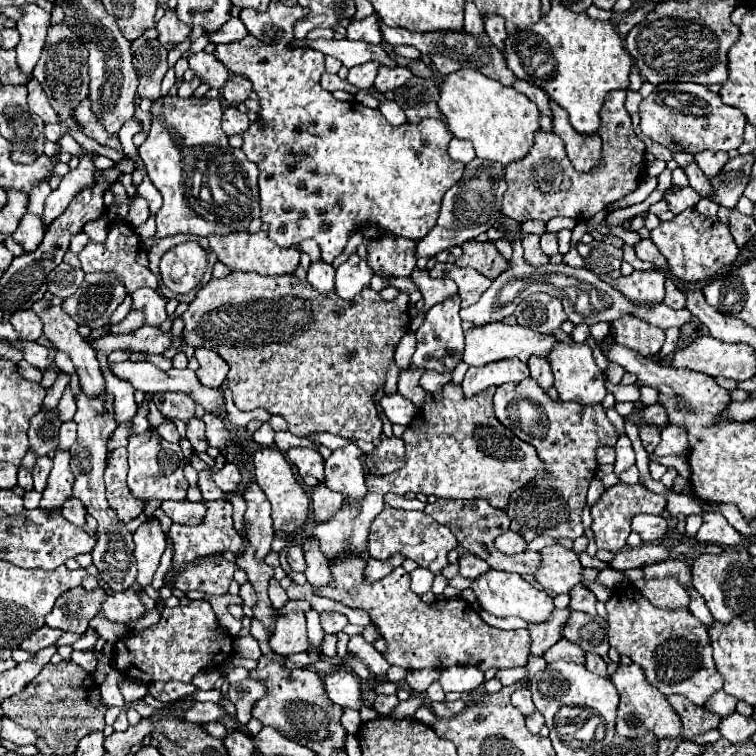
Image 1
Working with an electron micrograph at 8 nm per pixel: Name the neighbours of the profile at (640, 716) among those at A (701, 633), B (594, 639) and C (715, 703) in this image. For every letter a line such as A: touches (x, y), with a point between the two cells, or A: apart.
A: touches (648, 680)
B: apart
C: apart

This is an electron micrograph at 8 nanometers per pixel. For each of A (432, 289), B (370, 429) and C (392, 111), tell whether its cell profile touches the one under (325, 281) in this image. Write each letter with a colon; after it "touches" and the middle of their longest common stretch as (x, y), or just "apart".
A: apart
B: touches (317, 289)
C: apart

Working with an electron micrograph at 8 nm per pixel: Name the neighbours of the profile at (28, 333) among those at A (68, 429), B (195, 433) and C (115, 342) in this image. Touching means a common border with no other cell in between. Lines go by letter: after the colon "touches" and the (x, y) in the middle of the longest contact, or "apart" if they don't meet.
A: apart
B: apart
C: apart

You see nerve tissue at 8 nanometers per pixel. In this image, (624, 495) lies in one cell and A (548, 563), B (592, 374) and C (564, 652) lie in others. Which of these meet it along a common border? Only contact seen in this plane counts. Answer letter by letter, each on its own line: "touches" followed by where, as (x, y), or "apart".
A: apart
B: apart
C: apart

